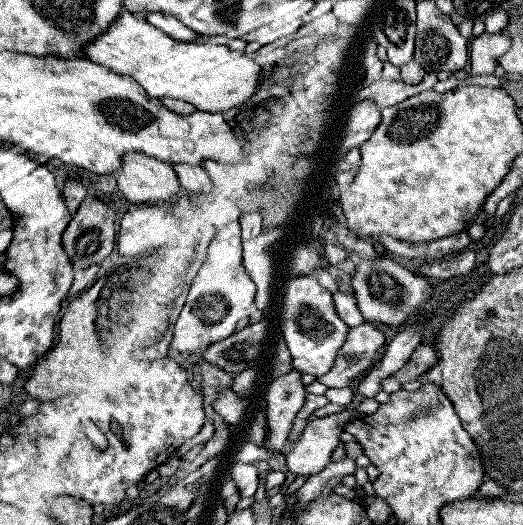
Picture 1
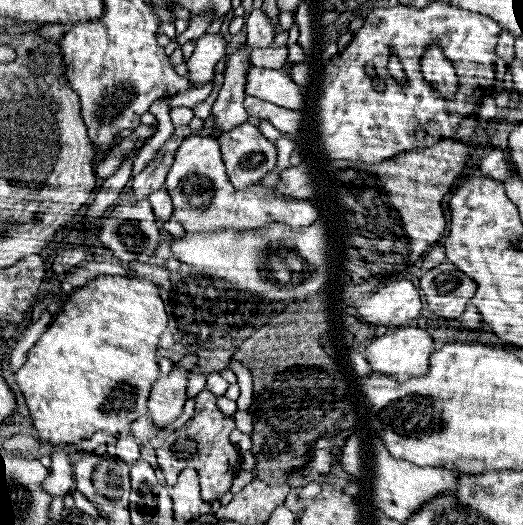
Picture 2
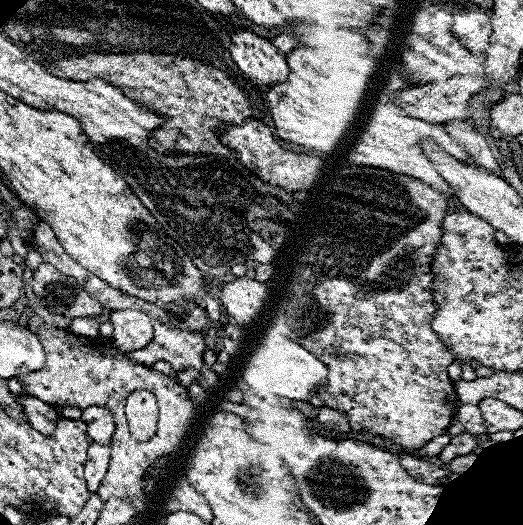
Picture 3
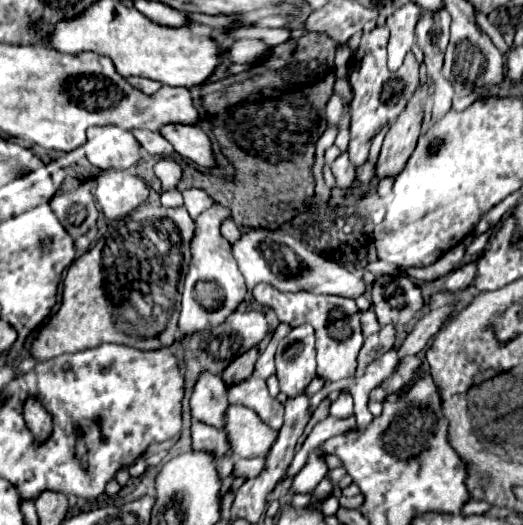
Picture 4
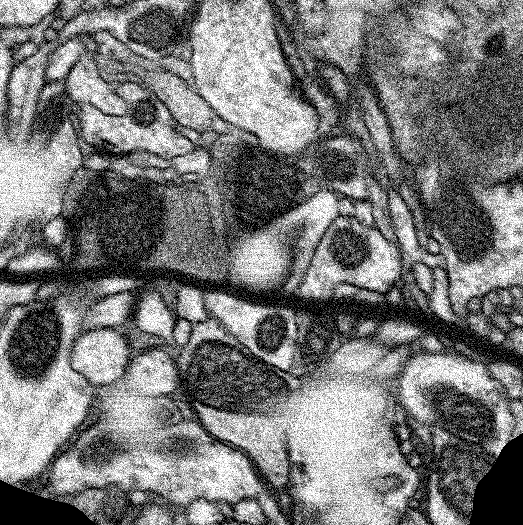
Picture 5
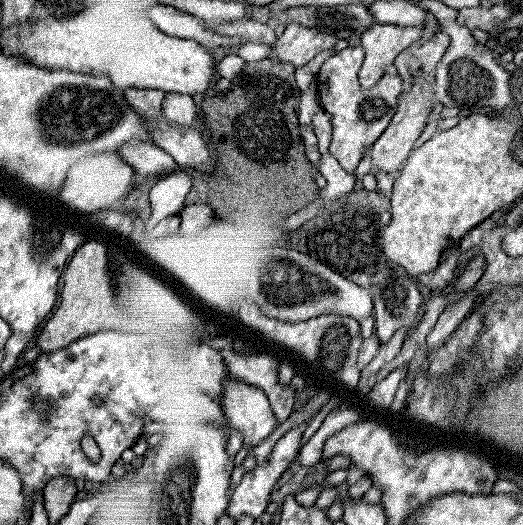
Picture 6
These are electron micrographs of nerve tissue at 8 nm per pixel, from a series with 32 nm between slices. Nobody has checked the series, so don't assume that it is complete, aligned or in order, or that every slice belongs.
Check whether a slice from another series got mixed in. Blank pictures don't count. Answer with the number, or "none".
3

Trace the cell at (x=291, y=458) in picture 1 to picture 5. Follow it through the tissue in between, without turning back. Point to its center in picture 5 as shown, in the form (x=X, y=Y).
(x=480, y=325)

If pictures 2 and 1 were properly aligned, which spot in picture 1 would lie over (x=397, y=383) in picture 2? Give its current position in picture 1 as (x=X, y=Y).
(x=142, y=146)

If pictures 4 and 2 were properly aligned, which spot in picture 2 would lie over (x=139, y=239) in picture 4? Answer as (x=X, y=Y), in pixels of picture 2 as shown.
(x=367, y=264)

